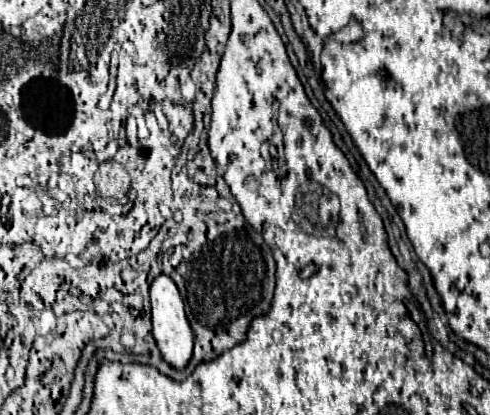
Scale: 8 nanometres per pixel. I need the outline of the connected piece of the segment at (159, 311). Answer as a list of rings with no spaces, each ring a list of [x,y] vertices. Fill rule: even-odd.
[[[159,275],[153,281],[153,285],[151,285],[151,311],[153,311],[153,337],[157,341],[157,347],[161,351],[163,361],[173,365],[175,369],[183,369],[189,363],[189,357],[193,355],[193,329],[189,327],[183,299],[181,299],[179,289],[171,277]]]

